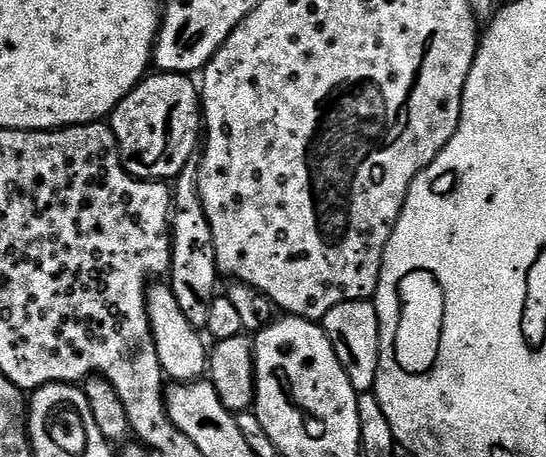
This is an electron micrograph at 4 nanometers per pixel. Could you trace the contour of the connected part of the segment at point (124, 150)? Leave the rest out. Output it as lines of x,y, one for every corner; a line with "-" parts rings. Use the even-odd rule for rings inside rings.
152,73
129,92
115,106
109,115
109,125
115,133
119,145
119,159
123,162
125,172
129,172
142,182
167,182
178,178
179,173
196,157
195,145
201,142
201,127
205,119
201,113
201,90
195,86
186,74

